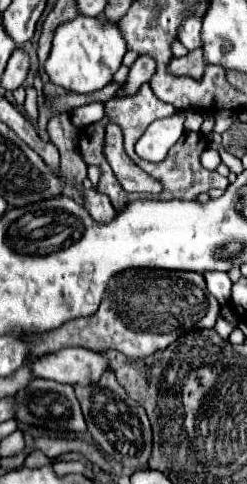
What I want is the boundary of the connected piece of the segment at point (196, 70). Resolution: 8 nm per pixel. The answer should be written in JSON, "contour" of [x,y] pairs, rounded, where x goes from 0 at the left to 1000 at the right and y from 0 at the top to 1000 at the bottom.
{"contour":[[[814,99],[765,107],[749,120],[700,120],[692,132],[684,132],[684,140],[692,140],[700,153],[773,157],[773,161],[814,161],[814,153],[830,149],[838,136],[846,136],[846,132],[830,128]]]}

